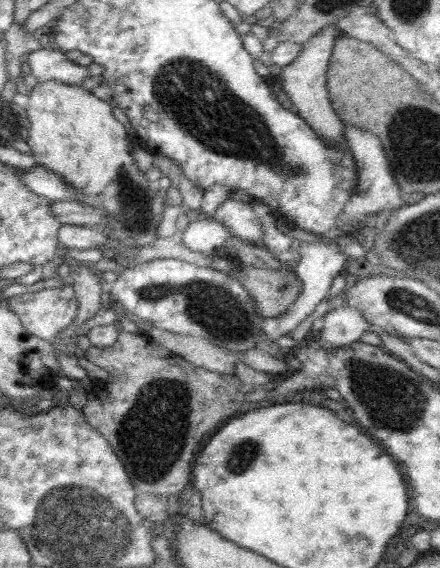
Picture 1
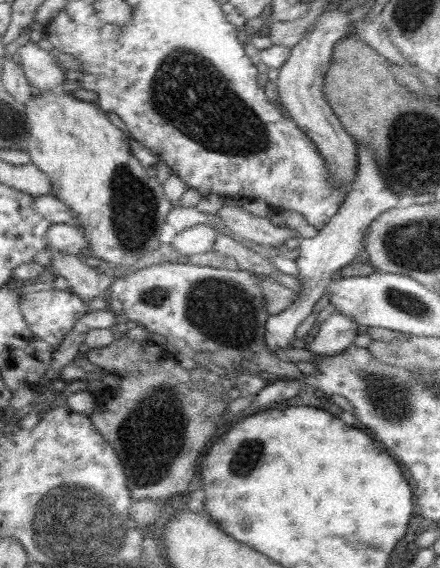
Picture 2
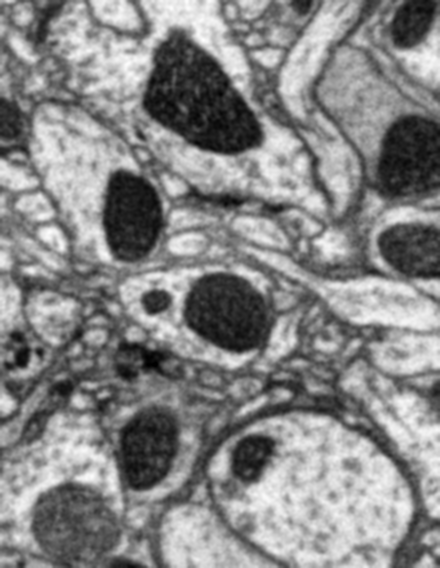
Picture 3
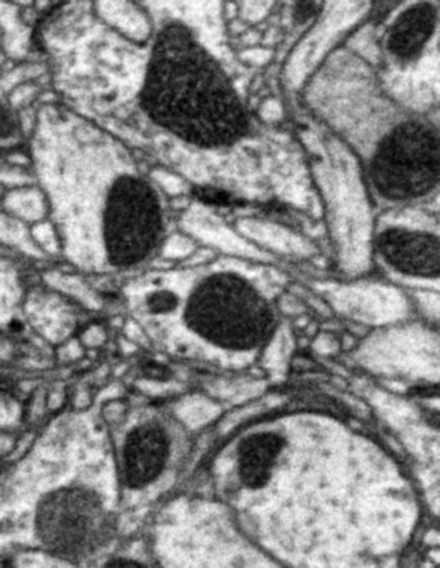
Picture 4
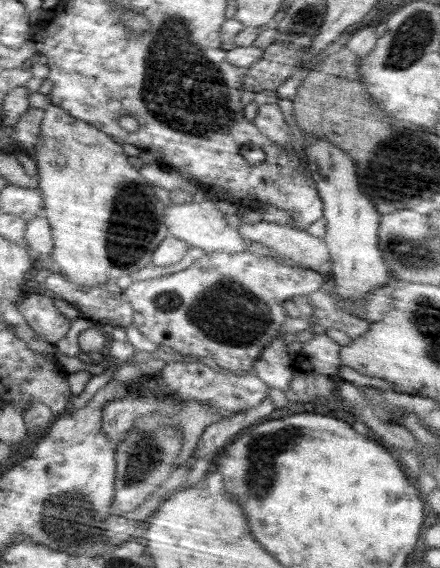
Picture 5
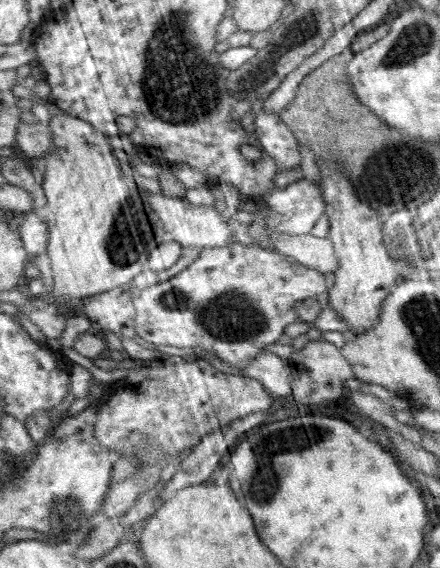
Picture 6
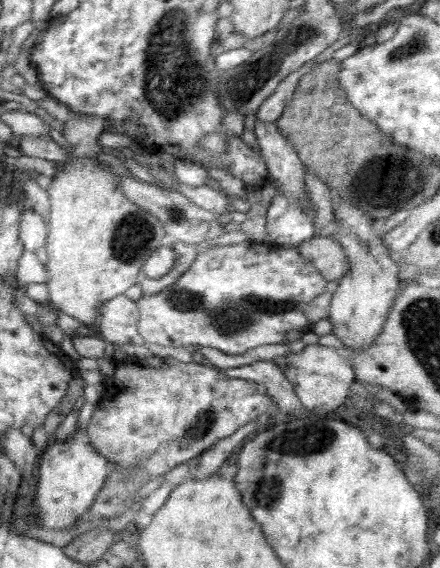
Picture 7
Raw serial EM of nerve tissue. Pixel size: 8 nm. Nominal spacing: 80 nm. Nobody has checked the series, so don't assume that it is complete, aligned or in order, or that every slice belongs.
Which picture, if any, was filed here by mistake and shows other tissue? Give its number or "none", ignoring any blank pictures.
none

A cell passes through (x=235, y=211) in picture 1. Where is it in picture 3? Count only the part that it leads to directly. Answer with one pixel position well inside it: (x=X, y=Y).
(x=263, y=232)

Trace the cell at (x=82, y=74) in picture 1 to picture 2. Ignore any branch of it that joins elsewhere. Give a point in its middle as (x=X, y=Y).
(x=42, y=74)

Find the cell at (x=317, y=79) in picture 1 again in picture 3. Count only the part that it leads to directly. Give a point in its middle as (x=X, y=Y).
(x=339, y=170)

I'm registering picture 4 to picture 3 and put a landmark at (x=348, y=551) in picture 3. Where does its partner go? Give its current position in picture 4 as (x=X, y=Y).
(x=348, y=551)

